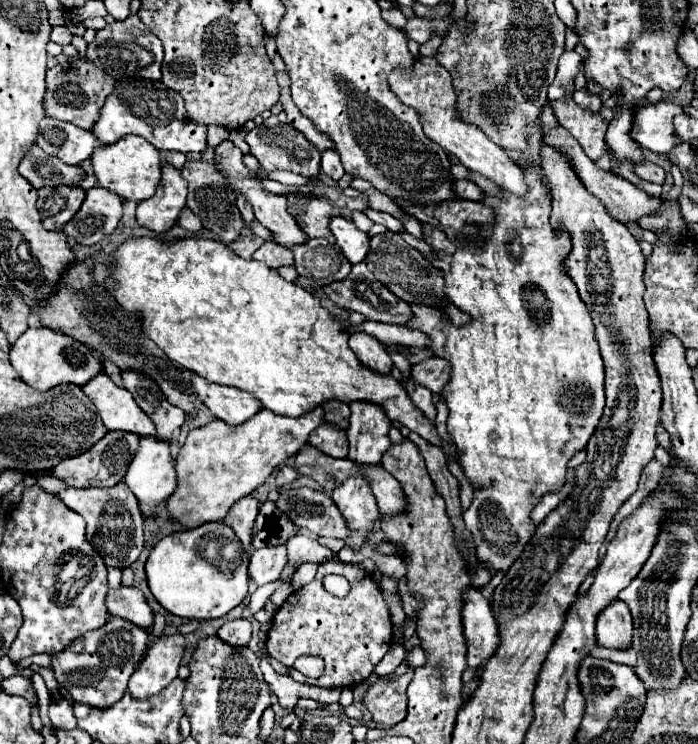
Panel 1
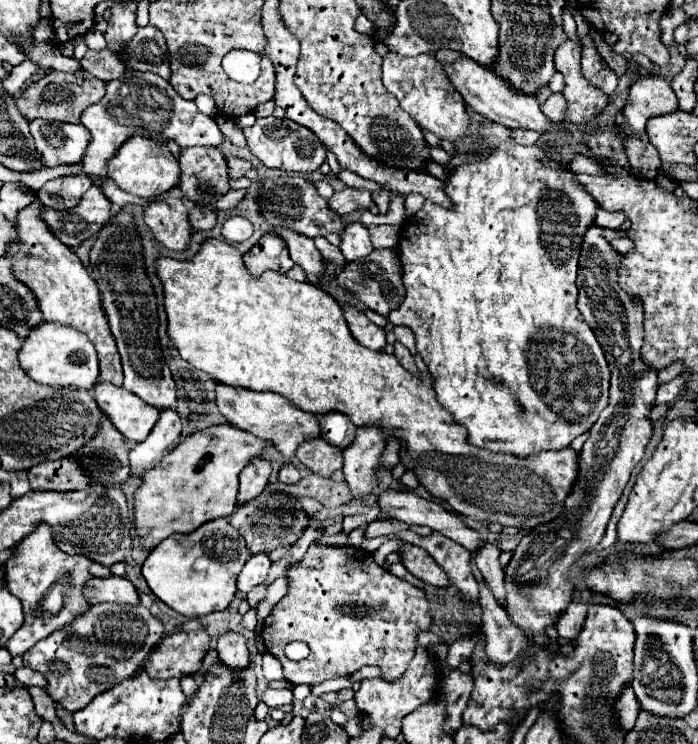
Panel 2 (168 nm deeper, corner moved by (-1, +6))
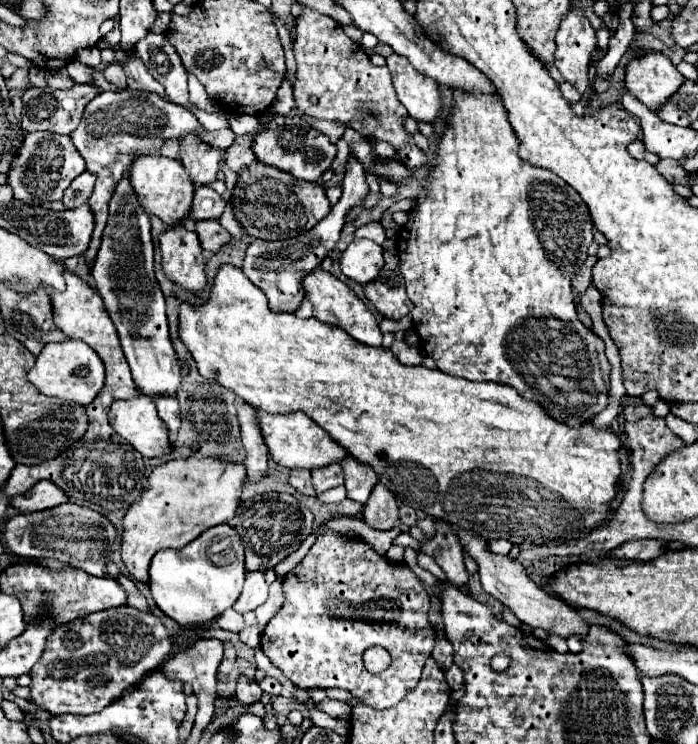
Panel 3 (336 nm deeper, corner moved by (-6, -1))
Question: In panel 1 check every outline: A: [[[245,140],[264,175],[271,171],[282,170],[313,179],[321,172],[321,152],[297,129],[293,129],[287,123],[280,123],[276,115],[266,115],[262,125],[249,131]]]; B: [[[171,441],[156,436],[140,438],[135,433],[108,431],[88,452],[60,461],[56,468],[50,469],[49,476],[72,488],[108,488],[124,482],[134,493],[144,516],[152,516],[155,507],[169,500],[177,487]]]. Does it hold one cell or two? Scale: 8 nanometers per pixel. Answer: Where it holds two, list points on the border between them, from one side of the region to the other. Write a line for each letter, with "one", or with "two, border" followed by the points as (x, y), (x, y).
A: one
B: two, border (141, 438), (138, 448), (127, 467), (123, 481)

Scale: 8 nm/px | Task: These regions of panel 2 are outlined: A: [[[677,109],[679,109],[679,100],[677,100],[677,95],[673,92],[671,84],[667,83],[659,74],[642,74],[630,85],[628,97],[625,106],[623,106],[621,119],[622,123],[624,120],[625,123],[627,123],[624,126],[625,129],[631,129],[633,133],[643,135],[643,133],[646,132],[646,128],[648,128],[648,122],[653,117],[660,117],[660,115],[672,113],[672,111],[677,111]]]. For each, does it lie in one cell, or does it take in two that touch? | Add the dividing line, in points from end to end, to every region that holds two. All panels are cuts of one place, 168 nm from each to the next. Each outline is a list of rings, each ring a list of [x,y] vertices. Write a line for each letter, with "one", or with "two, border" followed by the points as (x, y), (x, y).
A: one

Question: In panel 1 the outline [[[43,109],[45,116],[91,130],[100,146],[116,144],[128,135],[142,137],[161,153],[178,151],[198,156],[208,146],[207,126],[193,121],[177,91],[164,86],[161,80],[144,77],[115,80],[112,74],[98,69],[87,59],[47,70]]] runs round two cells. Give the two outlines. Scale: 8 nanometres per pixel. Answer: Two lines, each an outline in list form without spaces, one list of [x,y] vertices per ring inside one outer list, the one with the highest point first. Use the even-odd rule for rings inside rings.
[[[90,60],[70,61],[68,65],[56,65],[47,70],[46,93],[43,100],[45,116],[58,121],[73,123],[79,129],[91,130],[99,121],[108,94],[114,90],[115,77],[98,69]]]
[[[144,77],[115,80],[114,90],[108,94],[103,109],[100,109],[99,121],[96,121],[91,131],[100,146],[116,144],[116,141],[128,135],[142,137],[161,153],[178,151],[188,156],[198,156],[208,146],[207,126],[193,121],[187,113],[182,96],[164,86],[161,80]]]

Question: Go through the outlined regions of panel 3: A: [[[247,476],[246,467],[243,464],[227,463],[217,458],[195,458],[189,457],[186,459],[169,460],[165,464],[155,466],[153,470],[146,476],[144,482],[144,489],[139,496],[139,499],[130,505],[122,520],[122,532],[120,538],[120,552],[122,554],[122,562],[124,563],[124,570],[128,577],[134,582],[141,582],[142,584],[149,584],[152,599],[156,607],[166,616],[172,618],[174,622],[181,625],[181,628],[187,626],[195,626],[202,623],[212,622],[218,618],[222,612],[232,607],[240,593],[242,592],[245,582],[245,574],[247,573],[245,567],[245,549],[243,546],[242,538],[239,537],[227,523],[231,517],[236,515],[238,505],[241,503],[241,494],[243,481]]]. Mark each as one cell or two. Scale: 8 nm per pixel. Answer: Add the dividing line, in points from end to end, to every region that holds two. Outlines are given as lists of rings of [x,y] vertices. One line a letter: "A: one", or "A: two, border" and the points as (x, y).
A: two, border (226, 523), (204, 529), (179, 548), (160, 549), (148, 567), (149, 583)

